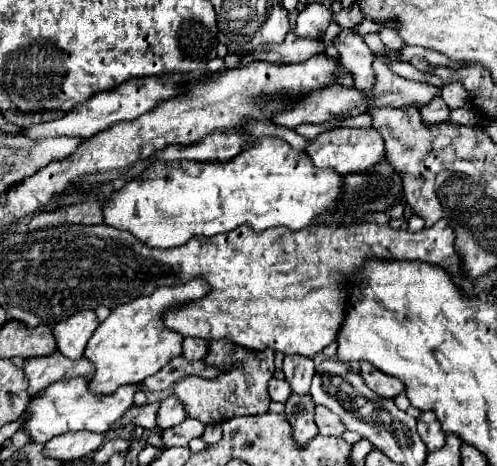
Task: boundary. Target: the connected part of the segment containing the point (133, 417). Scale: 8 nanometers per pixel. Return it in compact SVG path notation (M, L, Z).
M145 404L145 406L131 406L123 420L119 420L119 424L115 424L115 428L119 426L127 426L127 424L135 424L135 426L143 426L145 430L153 430L157 424L155 424L155 416L157 416L157 410L159 410L159 404Z

